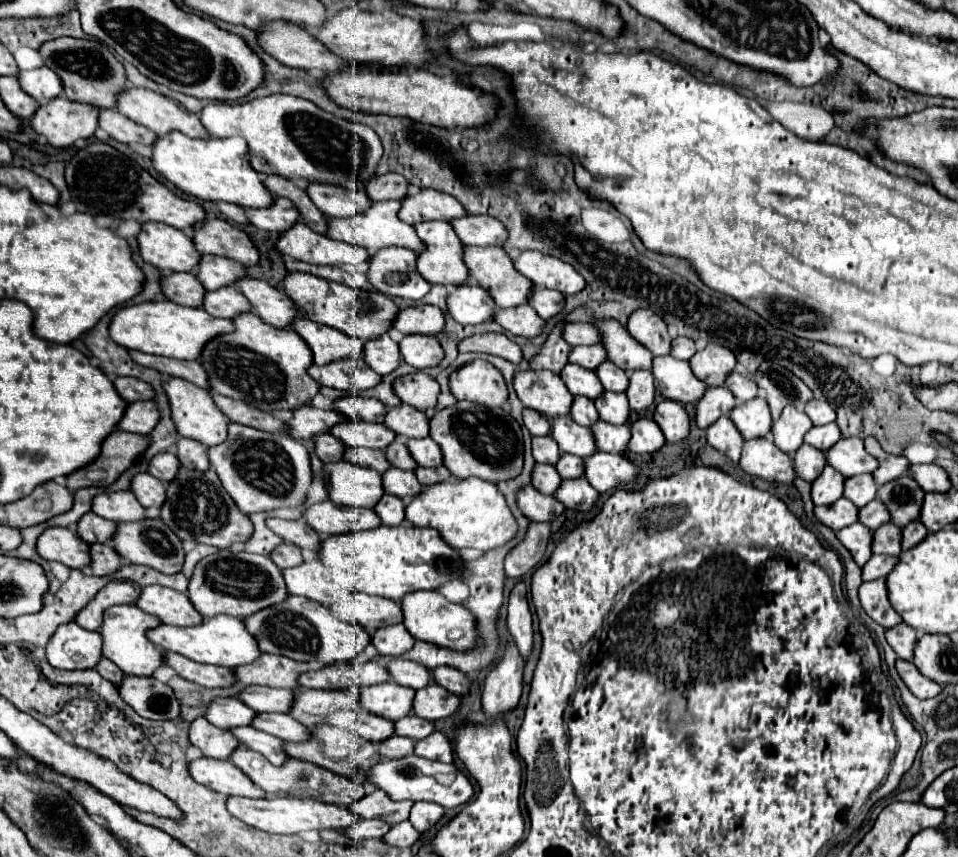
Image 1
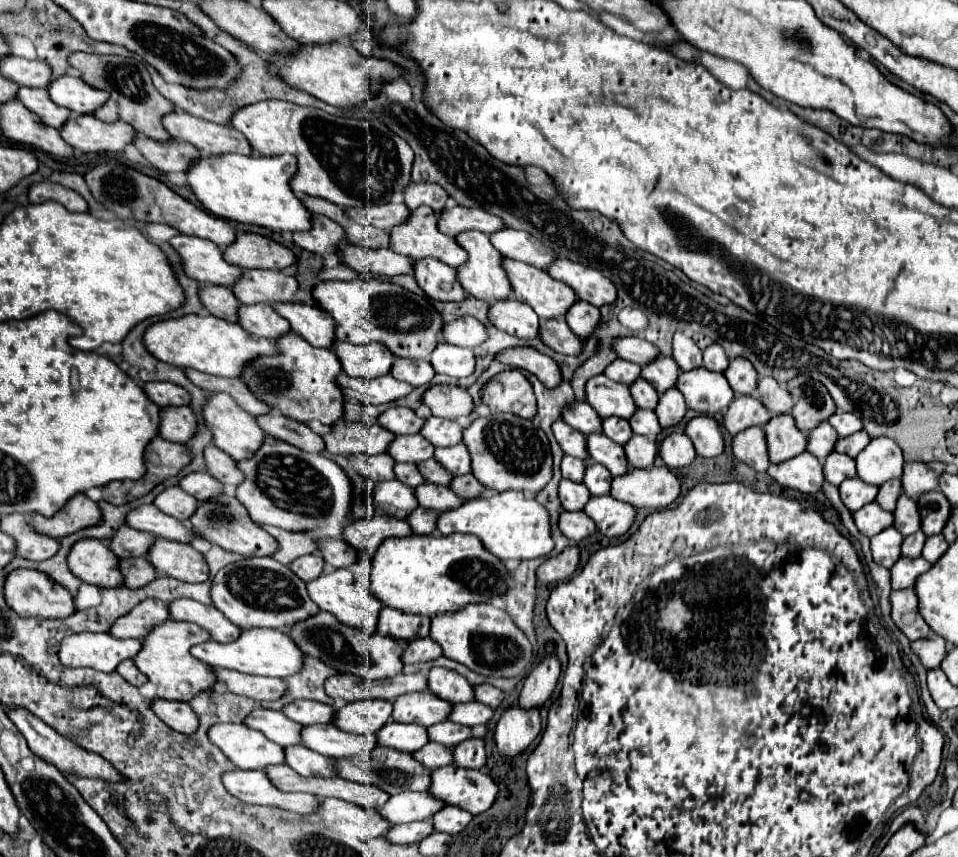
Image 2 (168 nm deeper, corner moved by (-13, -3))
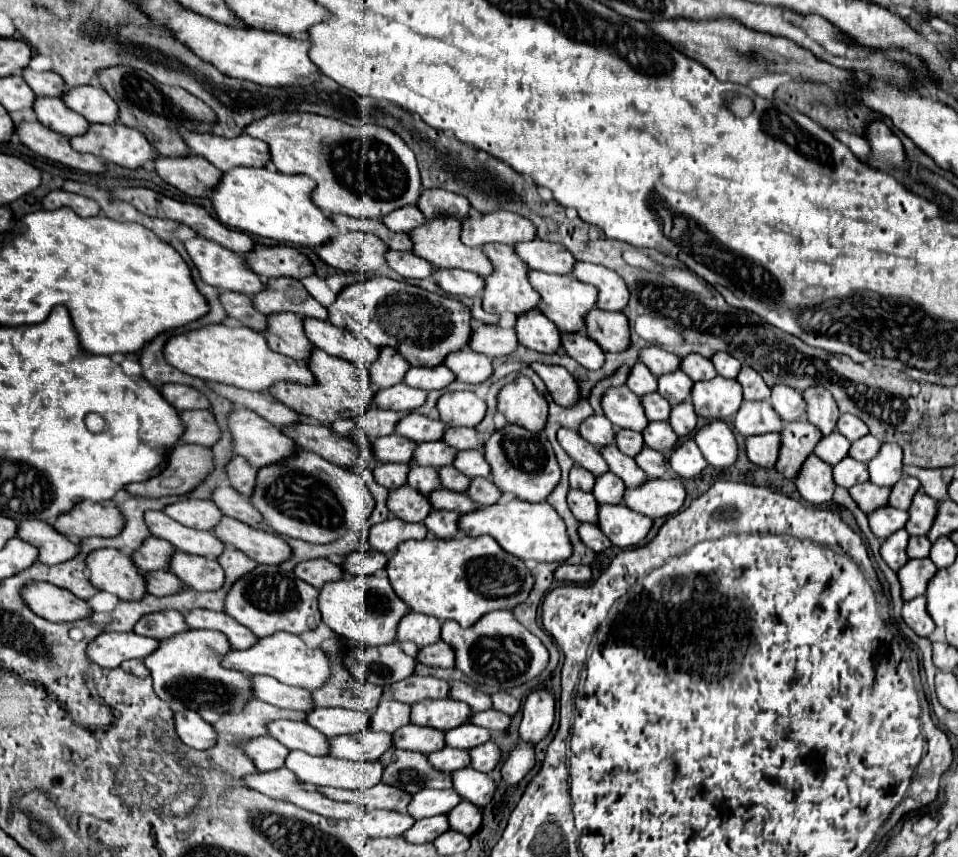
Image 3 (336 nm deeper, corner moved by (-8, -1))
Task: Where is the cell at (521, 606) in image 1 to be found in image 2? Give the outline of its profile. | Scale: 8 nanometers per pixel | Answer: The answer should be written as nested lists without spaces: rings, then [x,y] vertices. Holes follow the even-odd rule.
[[[546,653],[540,663],[530,671],[530,675],[524,679],[522,693],[520,693],[520,705],[528,707],[540,707],[544,701],[550,699],[556,681],[560,675],[560,661],[554,653]]]

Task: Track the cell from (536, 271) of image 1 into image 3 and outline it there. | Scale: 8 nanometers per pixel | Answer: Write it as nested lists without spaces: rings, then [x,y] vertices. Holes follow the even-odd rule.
[[[577,263],[571,277],[599,287],[597,307],[603,311],[623,311],[629,303],[627,283],[611,269],[595,263]]]

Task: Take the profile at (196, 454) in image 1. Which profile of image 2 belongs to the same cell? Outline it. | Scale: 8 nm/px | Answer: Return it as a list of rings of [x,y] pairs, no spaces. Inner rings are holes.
[[[208,445],[204,449],[204,461],[206,461],[206,471],[214,479],[218,479],[224,487],[228,487],[228,485],[236,487],[244,479],[244,477],[240,477],[240,471],[236,469],[236,461],[214,445]]]

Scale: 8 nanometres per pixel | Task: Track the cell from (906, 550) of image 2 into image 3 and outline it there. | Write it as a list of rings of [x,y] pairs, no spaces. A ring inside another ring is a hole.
[[[911,537],[907,553],[911,559],[925,559],[929,557],[931,551],[931,541],[927,537]]]

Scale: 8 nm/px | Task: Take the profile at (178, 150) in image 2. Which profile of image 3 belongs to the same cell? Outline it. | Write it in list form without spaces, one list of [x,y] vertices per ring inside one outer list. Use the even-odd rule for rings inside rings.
[[[159,155],[155,169],[165,183],[189,197],[207,197],[223,177],[223,171],[197,155],[189,155],[187,159],[163,159]]]

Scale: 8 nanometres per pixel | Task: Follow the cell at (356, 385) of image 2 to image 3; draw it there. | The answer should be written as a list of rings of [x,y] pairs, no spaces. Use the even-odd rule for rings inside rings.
[[[399,383],[399,387],[389,387],[389,391],[375,393],[377,407],[391,409],[391,411],[405,411],[405,413],[411,413],[417,407],[421,407],[425,399],[427,399],[427,391],[411,389],[405,383]]]

